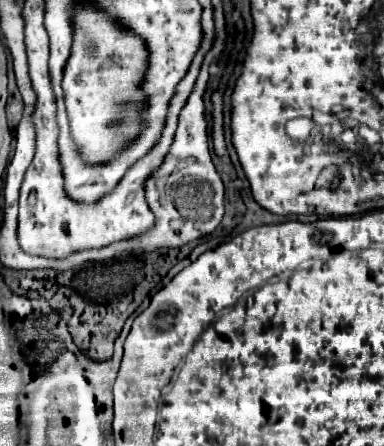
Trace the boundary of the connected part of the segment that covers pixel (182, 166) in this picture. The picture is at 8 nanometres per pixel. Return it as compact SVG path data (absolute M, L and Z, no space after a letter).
M200 72L188 104L180 112L176 138L166 162L158 172L152 174L152 178L146 180L146 200L158 214L158 224L154 228L170 226L170 242L178 244L178 248L214 232L224 216L224 184L214 168L208 148L208 122L204 106L206 84L208 74Z

